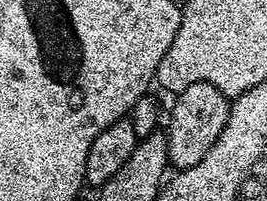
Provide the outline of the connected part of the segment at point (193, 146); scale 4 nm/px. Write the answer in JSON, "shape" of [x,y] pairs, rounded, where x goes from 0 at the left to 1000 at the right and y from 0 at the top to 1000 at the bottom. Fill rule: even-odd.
{"shape":[[[730,413],[712,423],[712,443],[670,458],[655,478],[659,493],[644,512],[644,557],[625,557],[622,612],[629,592],[629,632],[622,627],[622,667],[629,682],[629,801],[648,836],[685,841],[742,821],[742,801],[757,801],[757,781],[772,781],[772,761],[787,761],[787,721],[801,721],[816,701],[816,682],[839,667],[846,612],[861,587],[861,493],[858,478],[835,473],[816,443],[801,443],[801,423],[783,413]]]}

